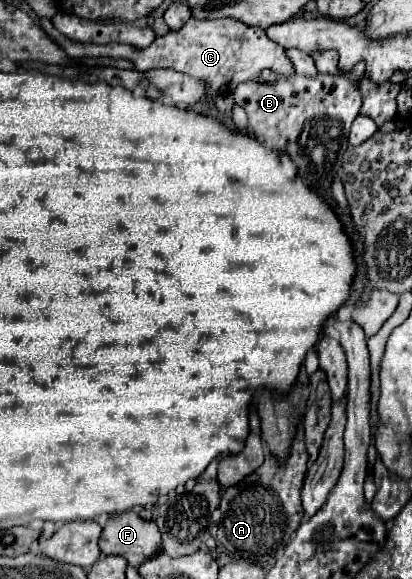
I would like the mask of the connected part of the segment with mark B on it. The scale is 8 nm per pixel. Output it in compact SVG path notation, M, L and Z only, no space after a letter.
M358 64L352 72L344 72L344 78L320 74L318 78L306 78L306 76L280 76L270 70L260 74L262 82L244 82L234 90L234 100L238 106L242 106L248 114L252 136L260 140L264 146L268 146L272 152L286 154L298 168L298 176L304 178L304 182L316 192L316 194L328 194L332 188L332 182L342 168L342 156L348 148L348 132L352 120L360 114L360 92L358 84L364 74L364 64Z

